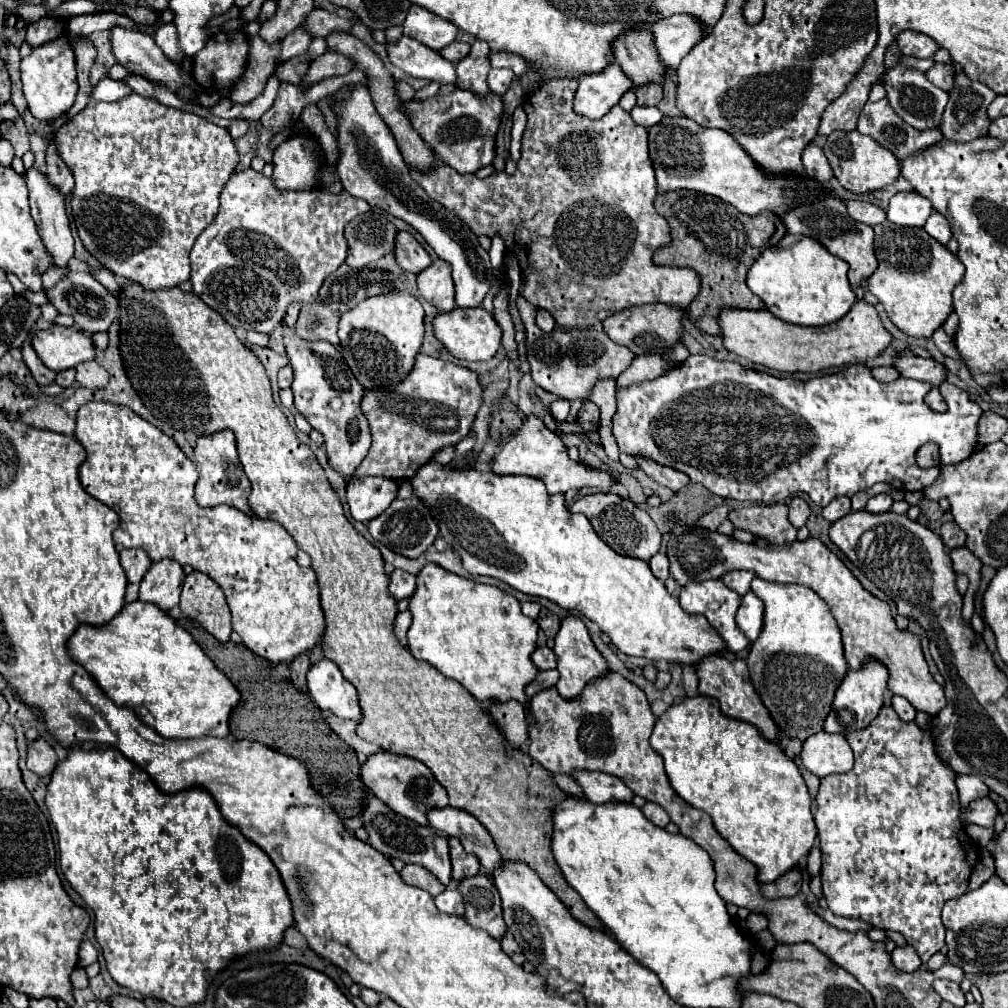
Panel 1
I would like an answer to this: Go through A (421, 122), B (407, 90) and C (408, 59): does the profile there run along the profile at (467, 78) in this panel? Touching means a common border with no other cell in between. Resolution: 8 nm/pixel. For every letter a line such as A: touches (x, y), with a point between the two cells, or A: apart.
A: touches (473, 92)
B: apart
C: touches (455, 74)

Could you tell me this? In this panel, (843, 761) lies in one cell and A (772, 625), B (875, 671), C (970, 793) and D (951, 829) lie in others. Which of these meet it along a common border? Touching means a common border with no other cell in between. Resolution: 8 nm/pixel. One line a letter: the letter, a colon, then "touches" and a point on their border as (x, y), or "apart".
A: touches (812, 734)
B: touches (834, 732)
C: apart
D: touches (853, 758)

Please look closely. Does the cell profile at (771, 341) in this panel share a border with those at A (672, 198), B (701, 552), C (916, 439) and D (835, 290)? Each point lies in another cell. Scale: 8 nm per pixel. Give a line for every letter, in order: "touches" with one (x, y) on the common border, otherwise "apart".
A: touches (733, 307)
B: apart
C: touches (847, 365)
D: touches (805, 325)

